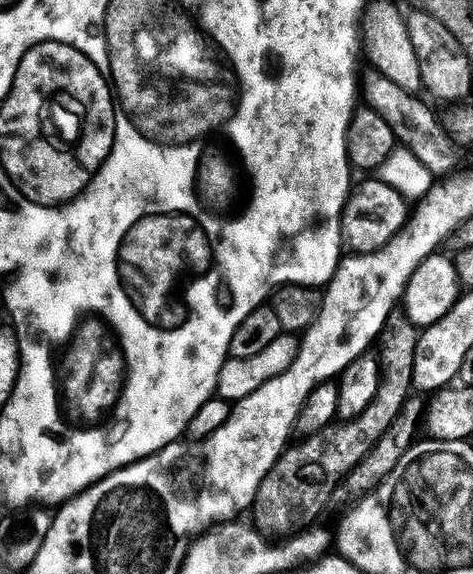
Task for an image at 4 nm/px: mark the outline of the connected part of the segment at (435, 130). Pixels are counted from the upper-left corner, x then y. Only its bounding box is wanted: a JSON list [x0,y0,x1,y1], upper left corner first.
[360,70,456,178]

